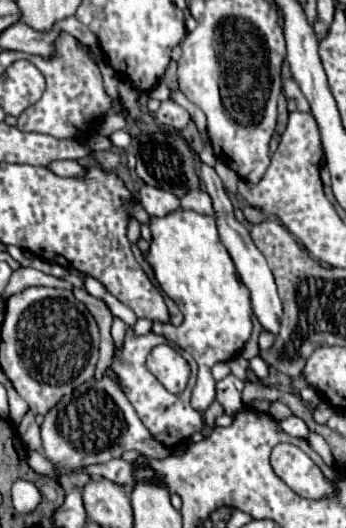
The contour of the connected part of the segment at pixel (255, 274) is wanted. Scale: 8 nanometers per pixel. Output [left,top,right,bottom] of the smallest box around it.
[201,166,283,336]

